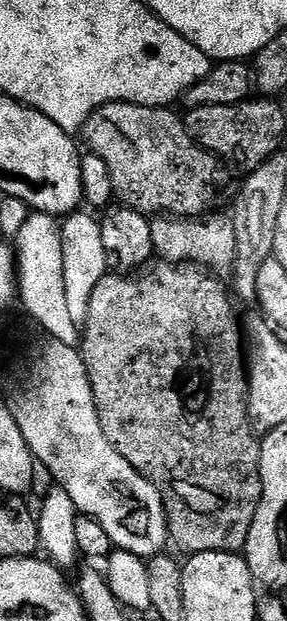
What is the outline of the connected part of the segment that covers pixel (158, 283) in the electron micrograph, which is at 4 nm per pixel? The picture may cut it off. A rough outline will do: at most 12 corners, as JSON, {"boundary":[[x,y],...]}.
{"boundary":[[107,273],[79,345],[103,436],[185,556],[261,502],[216,273]]}

